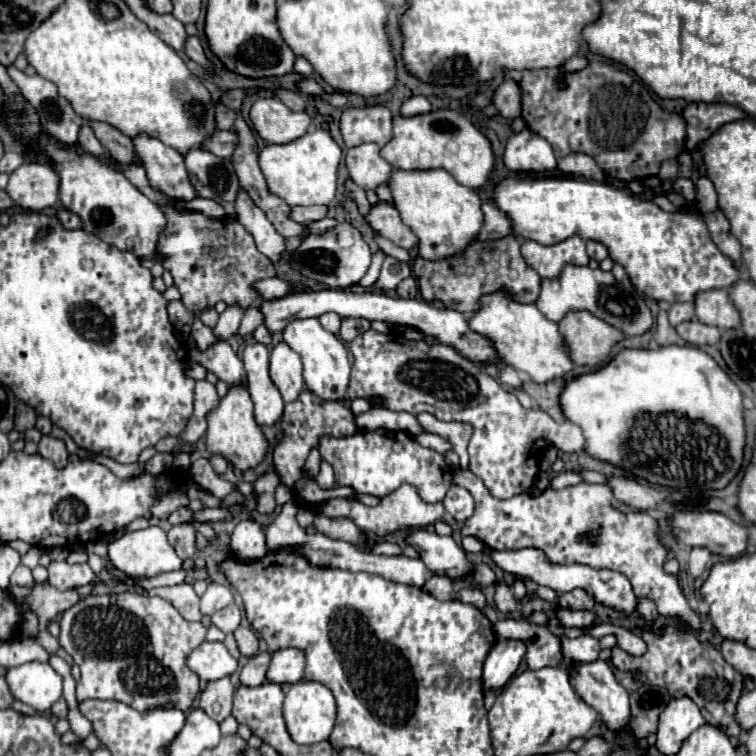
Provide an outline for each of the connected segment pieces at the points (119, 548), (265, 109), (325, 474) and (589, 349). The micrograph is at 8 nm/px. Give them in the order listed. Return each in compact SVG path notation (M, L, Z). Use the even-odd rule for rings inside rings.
M146 527L140 531L128 531L122 537L108 543L108 559L124 573L128 575L140 575L140 577L154 577L158 573L166 571L178 571L182 567L182 559L174 553L166 539L166 531L160 527Z
M276 97L256 99L250 109L250 121L266 143L278 143L278 145L302 137L312 123L308 113L290 111Z
M322 461L322 465L320 465L320 473L318 473L316 481L318 481L318 485L322 489L334 489L336 487L334 485L334 471L332 471L332 467L326 461Z
M588 311L566 313L564 321L558 321L558 329L576 365L600 363L610 353L610 347L624 337L620 329L600 321Z

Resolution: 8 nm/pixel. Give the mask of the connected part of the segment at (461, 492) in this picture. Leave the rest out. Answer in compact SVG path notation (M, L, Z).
M452 485L448 489L448 493L446 493L442 503L446 507L446 513L450 513L460 523L464 523L474 513L474 499L472 499L472 495L460 485Z

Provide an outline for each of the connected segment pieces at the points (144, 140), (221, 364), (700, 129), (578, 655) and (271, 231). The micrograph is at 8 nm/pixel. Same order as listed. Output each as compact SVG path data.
M144 133L134 137L132 143L136 145L136 153L140 153L140 167L144 167L146 177L156 191L184 201L196 197L196 191L186 175L184 157L176 153L176 149Z
M218 341L212 347L208 347L206 351L190 349L188 359L194 361L194 363L204 365L210 373L214 373L228 387L236 387L236 385L246 387L244 365L226 341Z
M688 103L682 111L686 121L686 147L694 149L698 143L706 141L718 127L730 121L744 119L746 113L732 105L716 105L716 103Z
M580 635L574 639L562 639L563 656L576 663L592 663L598 659L600 643L590 635Z
M240 189L236 201L236 221L248 229L248 233L254 237L256 247L260 253L264 253L270 261L278 261L284 255L284 239L276 233L272 223L266 219L264 211L254 205L254 201Z

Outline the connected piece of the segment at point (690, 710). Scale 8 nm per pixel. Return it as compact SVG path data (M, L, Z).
M690 697L672 699L660 715L656 749L662 755L676 755L682 741L704 723L706 719L702 717L700 707Z

